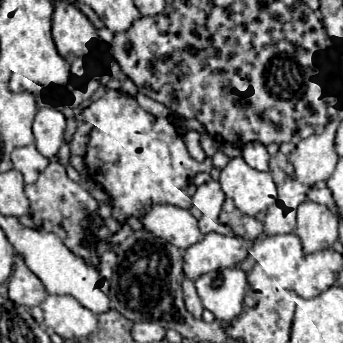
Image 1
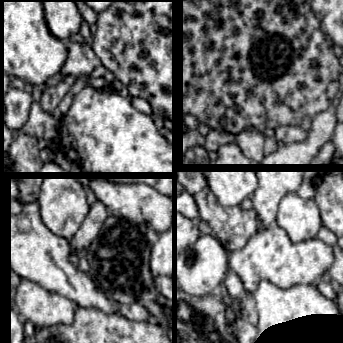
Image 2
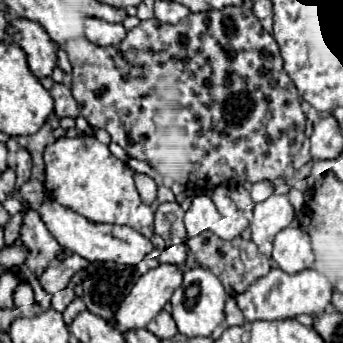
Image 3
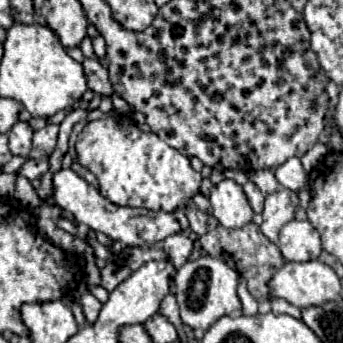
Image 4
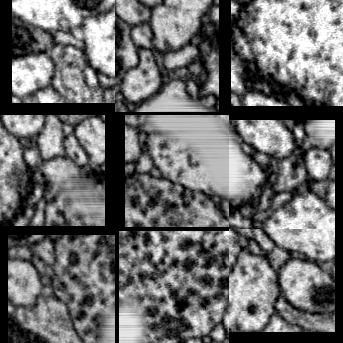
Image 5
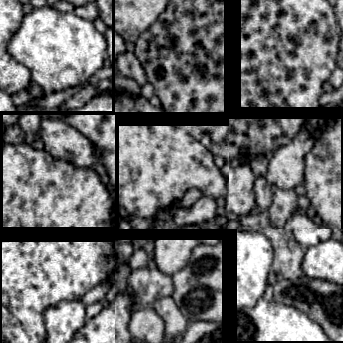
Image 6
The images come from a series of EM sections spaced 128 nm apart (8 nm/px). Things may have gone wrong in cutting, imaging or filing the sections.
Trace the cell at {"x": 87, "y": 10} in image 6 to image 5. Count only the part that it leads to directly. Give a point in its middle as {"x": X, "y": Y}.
{"x": 276, "y": 256}

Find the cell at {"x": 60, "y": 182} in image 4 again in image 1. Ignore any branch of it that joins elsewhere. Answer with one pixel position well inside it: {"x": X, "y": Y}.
{"x": 177, "y": 225}

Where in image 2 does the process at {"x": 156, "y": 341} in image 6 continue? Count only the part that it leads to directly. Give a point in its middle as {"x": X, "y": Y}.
{"x": 36, "y": 254}

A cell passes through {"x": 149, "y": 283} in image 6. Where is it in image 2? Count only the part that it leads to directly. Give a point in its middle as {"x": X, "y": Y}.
{"x": 166, "y": 285}

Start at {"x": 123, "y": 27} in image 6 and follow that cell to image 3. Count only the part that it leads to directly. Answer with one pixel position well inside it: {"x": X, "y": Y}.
{"x": 102, "y": 35}

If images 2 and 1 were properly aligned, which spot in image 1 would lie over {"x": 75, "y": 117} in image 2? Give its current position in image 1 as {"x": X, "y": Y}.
{"x": 104, "y": 141}

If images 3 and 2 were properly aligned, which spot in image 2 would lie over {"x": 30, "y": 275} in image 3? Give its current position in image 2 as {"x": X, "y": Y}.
{"x": 56, "y": 235}

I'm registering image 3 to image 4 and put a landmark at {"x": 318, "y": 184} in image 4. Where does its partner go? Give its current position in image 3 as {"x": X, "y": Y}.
{"x": 309, "y": 189}

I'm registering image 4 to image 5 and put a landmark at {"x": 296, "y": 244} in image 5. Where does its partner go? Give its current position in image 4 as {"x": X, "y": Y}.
{"x": 60, "y": 53}

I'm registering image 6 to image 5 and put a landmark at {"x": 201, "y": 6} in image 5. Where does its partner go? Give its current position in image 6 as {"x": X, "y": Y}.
{"x": 106, "y": 304}

